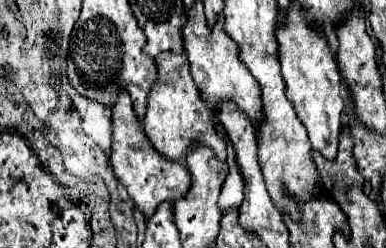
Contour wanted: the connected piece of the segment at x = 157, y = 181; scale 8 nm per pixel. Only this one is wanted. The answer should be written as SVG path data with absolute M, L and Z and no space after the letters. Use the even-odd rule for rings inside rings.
M121 92L117 104L113 106L111 164L113 164L117 180L127 188L131 200L143 212L145 218L151 218L155 208L161 202L175 204L179 198L183 198L189 192L189 186L191 186L191 174L185 164L169 162L167 158L161 158L157 150L153 150L153 144L149 142L149 138L143 132L143 126L133 114L133 104L127 92L125 94Z

